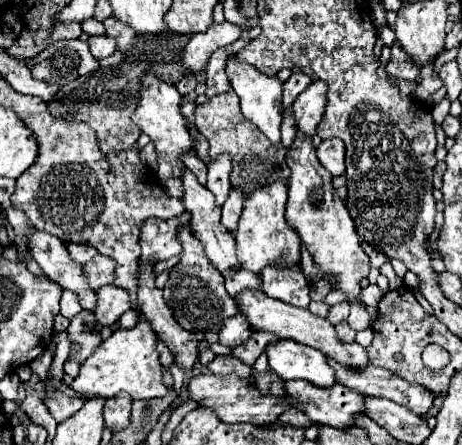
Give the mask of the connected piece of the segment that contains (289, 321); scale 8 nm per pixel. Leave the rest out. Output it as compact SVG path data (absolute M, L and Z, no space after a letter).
M244 289L244 291L240 291L236 295L236 305L238 305L238 311L244 313L250 319L250 323L252 323L252 327L256 331L268 331L268 333L274 333L280 339L294 339L298 343L310 345L314 349L320 349L324 355L336 359L338 363L342 363L346 367L368 365L364 347L360 347L358 343L342 343L342 341L338 341L338 337L334 333L334 325L330 325L326 319L310 313L308 309L300 309L300 307L290 305L290 303L272 299L262 289Z

